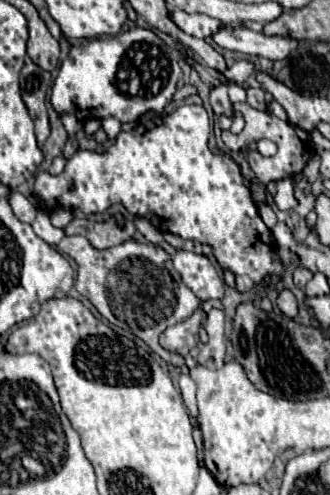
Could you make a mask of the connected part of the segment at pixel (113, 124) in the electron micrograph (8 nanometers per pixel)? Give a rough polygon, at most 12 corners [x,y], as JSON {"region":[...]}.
{"region":[[113,116],[103,118],[103,130],[115,138],[121,130],[121,122]]}

